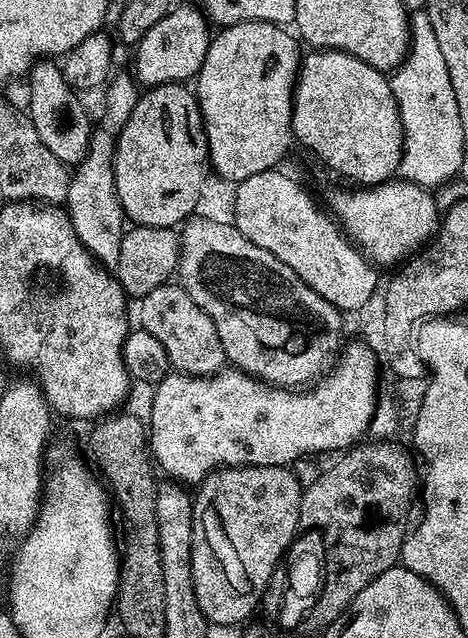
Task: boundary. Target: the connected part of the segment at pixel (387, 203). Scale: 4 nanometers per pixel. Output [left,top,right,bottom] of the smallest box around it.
[327,178,442,265]

